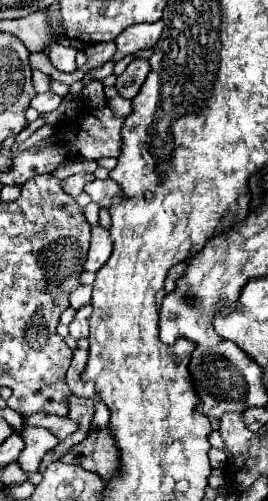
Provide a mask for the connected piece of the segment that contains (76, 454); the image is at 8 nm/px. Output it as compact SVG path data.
M111 426L107 428L91 428L87 432L87 438L70 448L71 454L63 454L59 460L77 464L85 470L95 472L105 484L109 484L113 478L119 476L121 470L121 452L115 444L115 434Z

